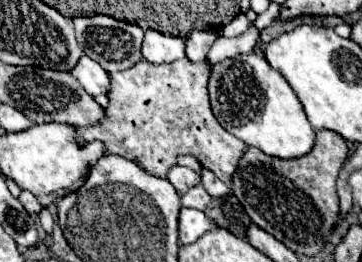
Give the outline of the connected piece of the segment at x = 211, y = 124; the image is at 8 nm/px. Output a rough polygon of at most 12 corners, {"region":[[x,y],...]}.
{"region":[[207,61],[111,73],[77,127],[157,177],[191,155],[229,183],[249,147],[211,113]]}

